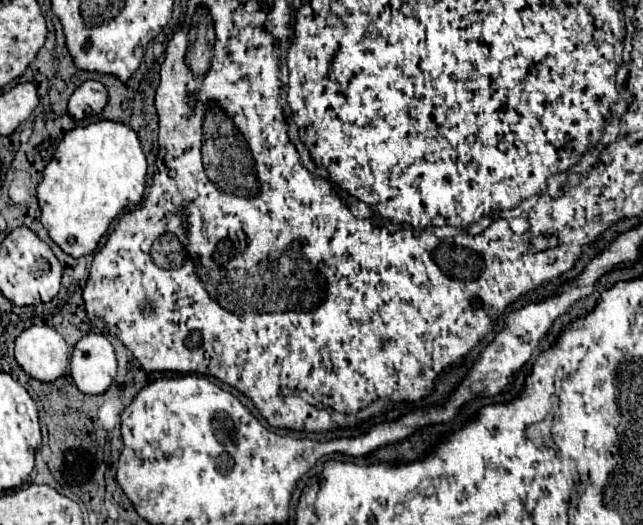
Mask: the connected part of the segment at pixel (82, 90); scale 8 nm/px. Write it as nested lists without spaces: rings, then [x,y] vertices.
[[[85,81],[71,95],[69,105],[67,105],[67,113],[75,121],[81,121],[87,115],[101,113],[105,105],[107,105],[107,89],[97,81]]]

